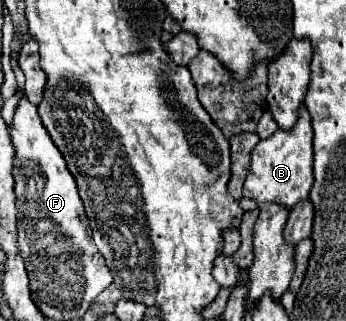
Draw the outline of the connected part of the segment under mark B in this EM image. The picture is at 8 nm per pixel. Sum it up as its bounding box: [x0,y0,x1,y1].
[244,107,312,209]

